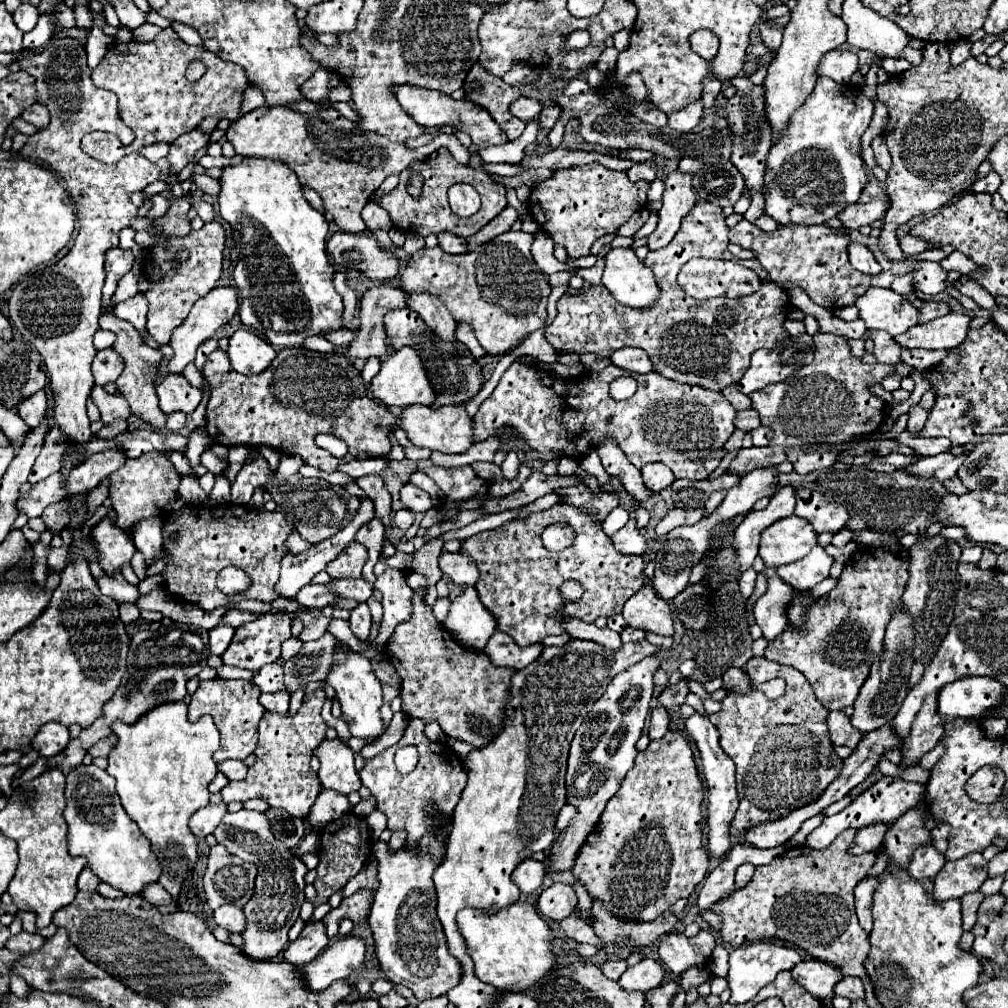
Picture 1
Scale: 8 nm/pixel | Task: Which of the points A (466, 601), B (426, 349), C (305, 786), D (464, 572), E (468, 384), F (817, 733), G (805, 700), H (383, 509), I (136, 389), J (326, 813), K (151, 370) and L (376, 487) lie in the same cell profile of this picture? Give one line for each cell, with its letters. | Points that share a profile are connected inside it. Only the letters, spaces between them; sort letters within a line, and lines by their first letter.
A
B E
C
D
F G
H L
I K
J

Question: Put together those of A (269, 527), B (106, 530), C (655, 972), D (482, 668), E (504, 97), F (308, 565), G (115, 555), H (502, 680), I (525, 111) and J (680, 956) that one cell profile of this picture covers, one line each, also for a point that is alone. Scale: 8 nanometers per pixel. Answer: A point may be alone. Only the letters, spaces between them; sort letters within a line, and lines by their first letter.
A
B G
C
D H
E
F
I
J

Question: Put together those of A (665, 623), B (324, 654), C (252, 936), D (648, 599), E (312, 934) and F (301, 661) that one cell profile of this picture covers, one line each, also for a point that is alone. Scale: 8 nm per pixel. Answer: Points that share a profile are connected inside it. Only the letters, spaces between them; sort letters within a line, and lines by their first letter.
A D
B F
C
E

